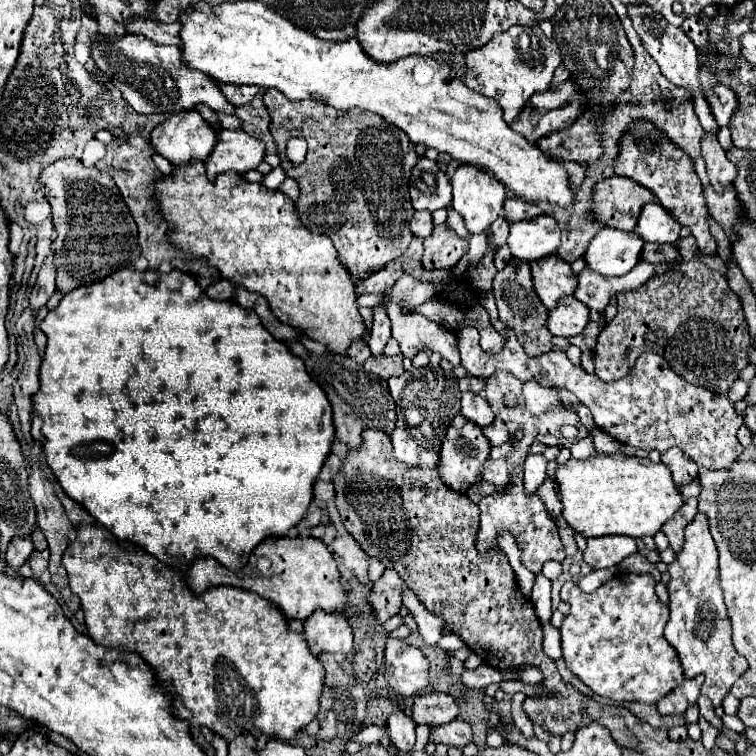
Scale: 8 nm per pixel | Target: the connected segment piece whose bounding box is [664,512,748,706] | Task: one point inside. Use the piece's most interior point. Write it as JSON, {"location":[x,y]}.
{"location":[699,629]}

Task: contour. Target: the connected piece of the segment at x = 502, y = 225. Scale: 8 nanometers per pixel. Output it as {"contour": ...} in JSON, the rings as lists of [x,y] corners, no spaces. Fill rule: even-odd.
{"contour":[[[498,216],[494,222],[492,222],[492,226],[490,226],[490,230],[492,230],[492,242],[494,242],[494,250],[496,248],[500,248],[500,244],[506,244],[506,238],[508,238],[508,222],[506,222],[506,218],[504,216]]]}

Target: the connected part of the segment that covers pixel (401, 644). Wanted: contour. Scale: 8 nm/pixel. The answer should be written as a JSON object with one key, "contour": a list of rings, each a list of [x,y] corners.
{"contour":[[[388,638],[384,646],[386,678],[397,696],[416,696],[428,684],[428,660],[404,640]]]}

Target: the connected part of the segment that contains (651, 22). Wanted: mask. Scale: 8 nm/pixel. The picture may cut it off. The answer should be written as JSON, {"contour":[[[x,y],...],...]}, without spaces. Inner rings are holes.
{"contour":[[[628,4],[626,6],[628,16],[632,20],[632,26],[642,42],[642,46],[646,48],[646,52],[656,60],[656,64],[660,66],[662,74],[674,82],[676,86],[684,86],[690,94],[692,94],[692,102],[694,102],[694,112],[704,128],[704,132],[718,132],[718,124],[710,112],[710,106],[700,90],[700,82],[698,82],[698,48],[692,44],[692,40],[684,34],[682,28],[676,28],[672,24],[668,24],[662,16],[656,16],[656,12],[652,12],[652,8],[648,8],[648,4]]]}

